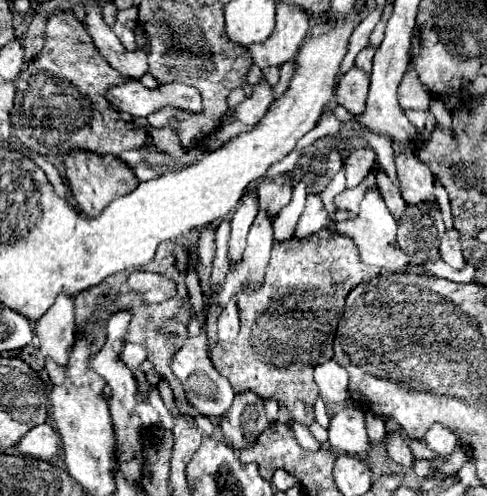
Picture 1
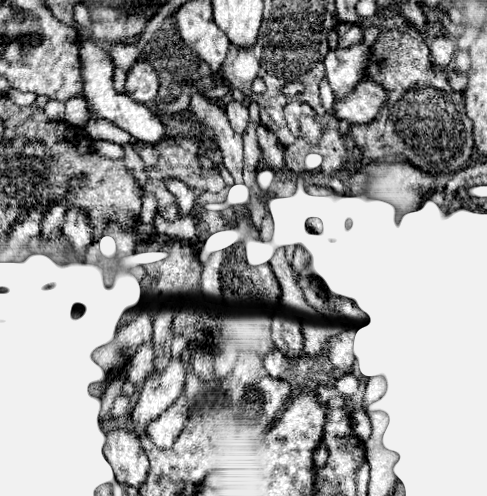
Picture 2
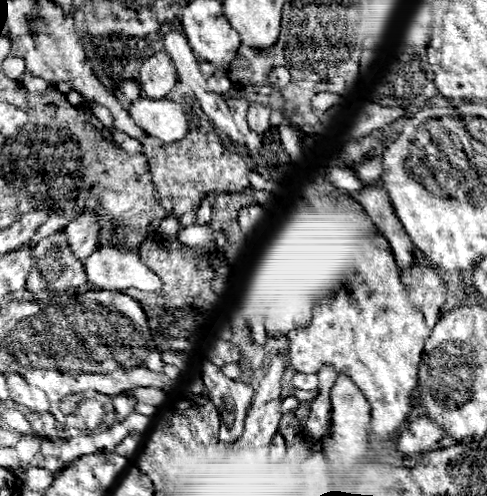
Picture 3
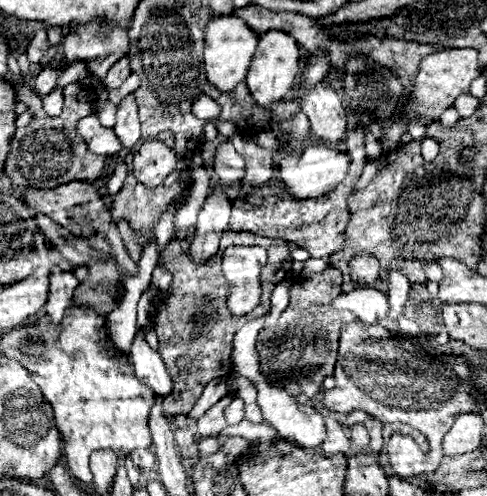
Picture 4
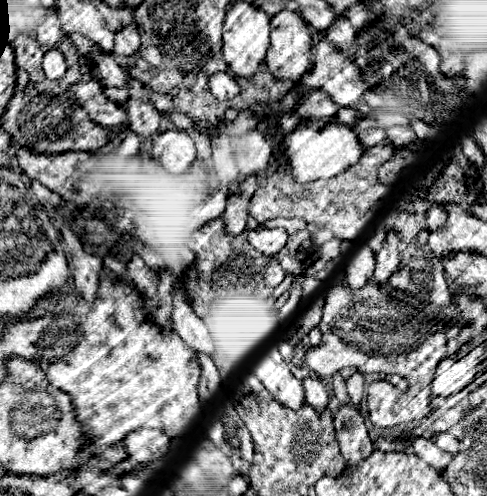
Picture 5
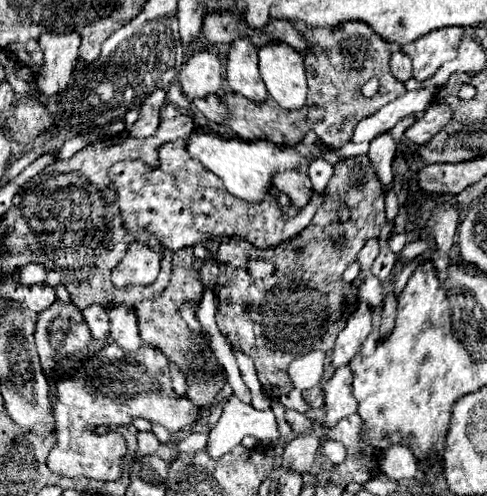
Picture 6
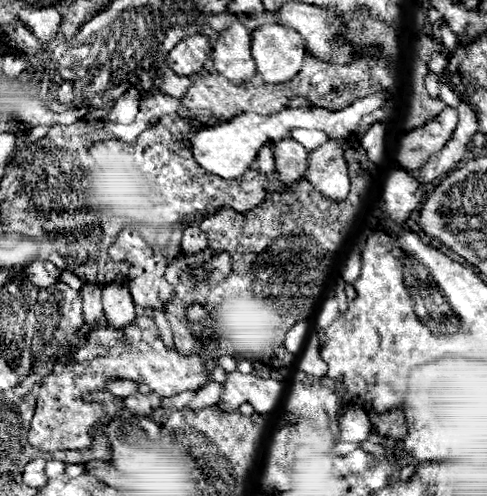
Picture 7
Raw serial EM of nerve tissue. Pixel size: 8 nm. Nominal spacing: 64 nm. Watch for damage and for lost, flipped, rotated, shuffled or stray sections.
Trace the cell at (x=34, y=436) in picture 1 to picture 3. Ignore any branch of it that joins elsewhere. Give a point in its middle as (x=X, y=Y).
(x=428, y=431)

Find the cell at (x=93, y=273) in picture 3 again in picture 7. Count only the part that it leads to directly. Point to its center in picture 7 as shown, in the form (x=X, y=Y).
(x=119, y=308)

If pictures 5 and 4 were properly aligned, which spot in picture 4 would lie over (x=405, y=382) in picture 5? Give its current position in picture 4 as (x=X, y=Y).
(x=422, y=433)

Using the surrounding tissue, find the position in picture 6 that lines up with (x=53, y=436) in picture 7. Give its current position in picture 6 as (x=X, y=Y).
(x=73, y=466)

